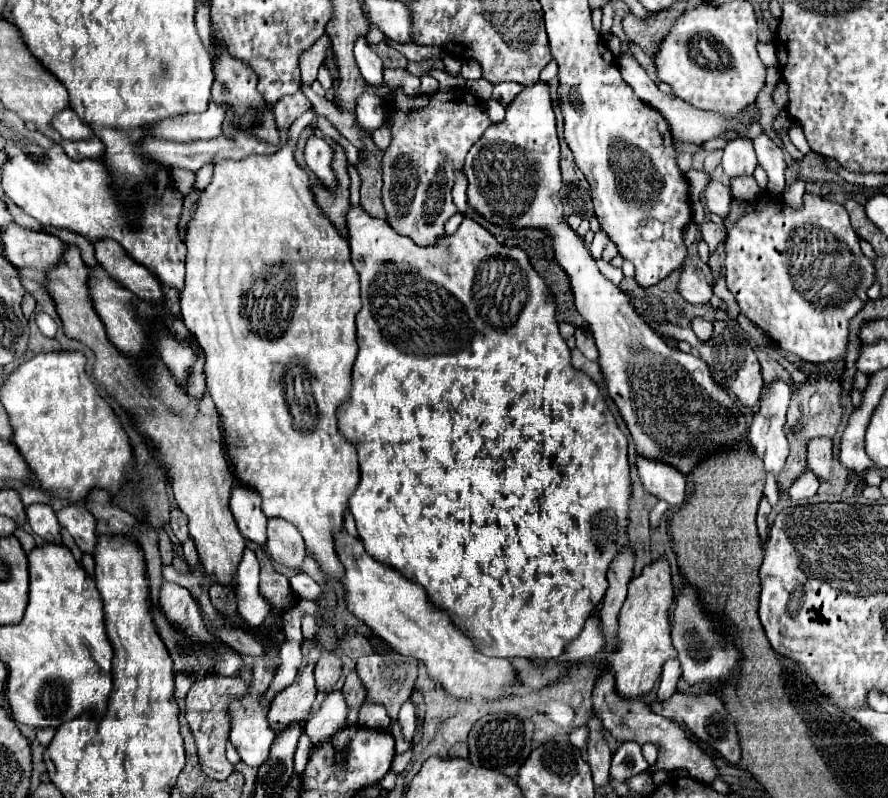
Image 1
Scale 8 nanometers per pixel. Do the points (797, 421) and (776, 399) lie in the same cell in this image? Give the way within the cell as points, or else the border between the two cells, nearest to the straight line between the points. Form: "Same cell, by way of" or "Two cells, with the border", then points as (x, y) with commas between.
Two cells, with the border (777, 477), (783, 470), (789, 454), (789, 442), (786, 438), (784, 426), (787, 422), (789, 403), (791, 402), (794, 388)

